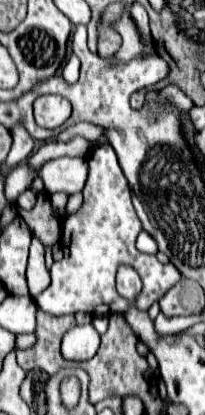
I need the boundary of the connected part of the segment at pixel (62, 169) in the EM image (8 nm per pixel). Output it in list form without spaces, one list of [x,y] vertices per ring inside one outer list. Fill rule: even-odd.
[[[60,156],[42,166],[40,178],[44,182],[44,190],[64,192],[68,196],[82,192],[88,178],[88,162],[80,156]]]

